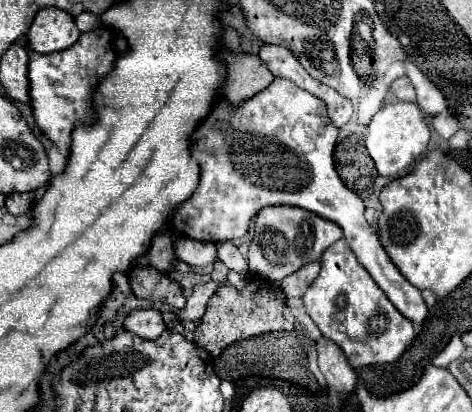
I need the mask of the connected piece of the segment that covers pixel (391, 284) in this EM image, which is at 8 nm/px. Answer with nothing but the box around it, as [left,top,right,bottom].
[167,77,427,323]

